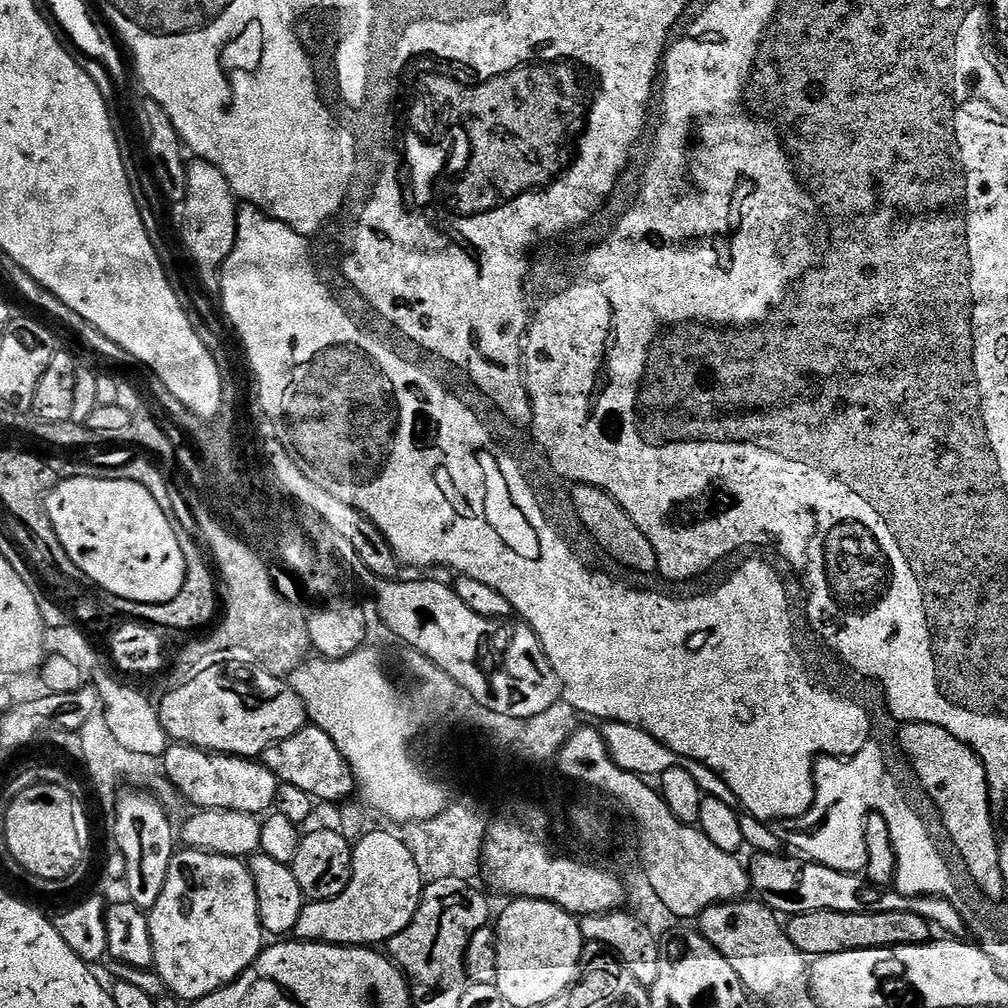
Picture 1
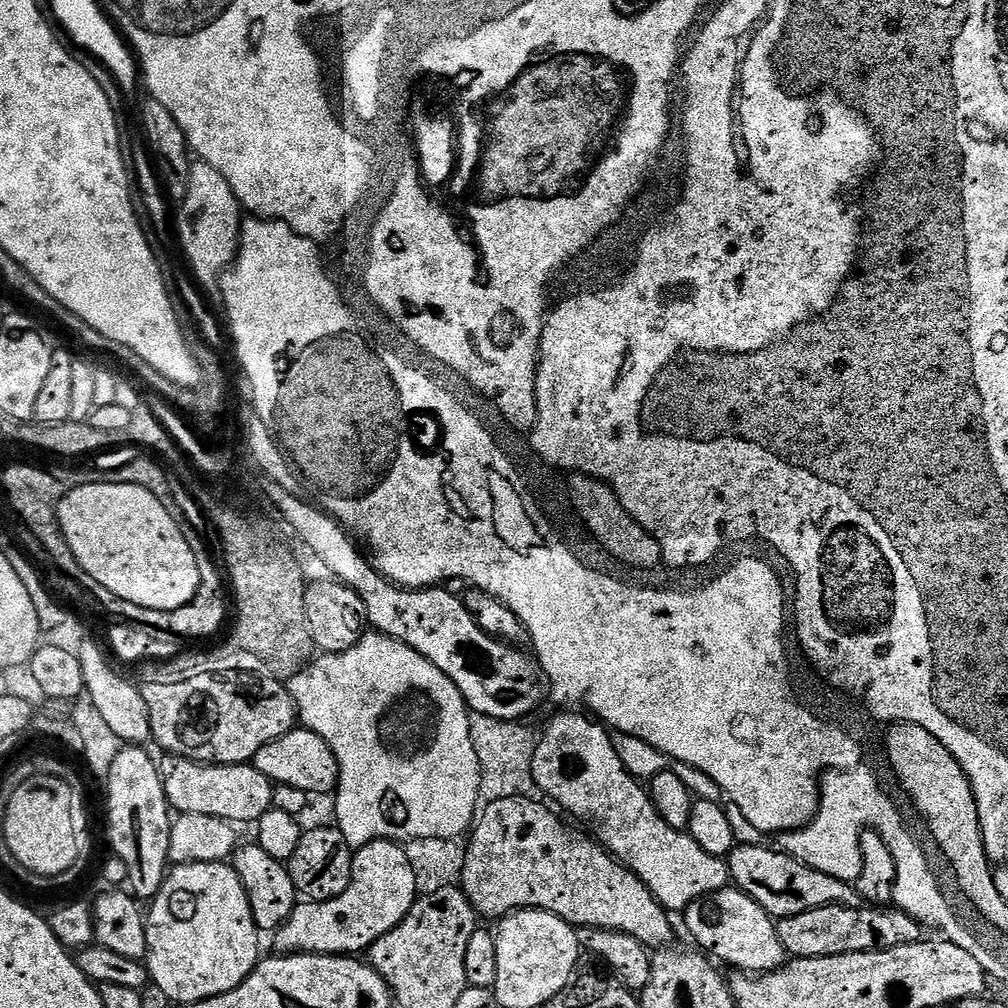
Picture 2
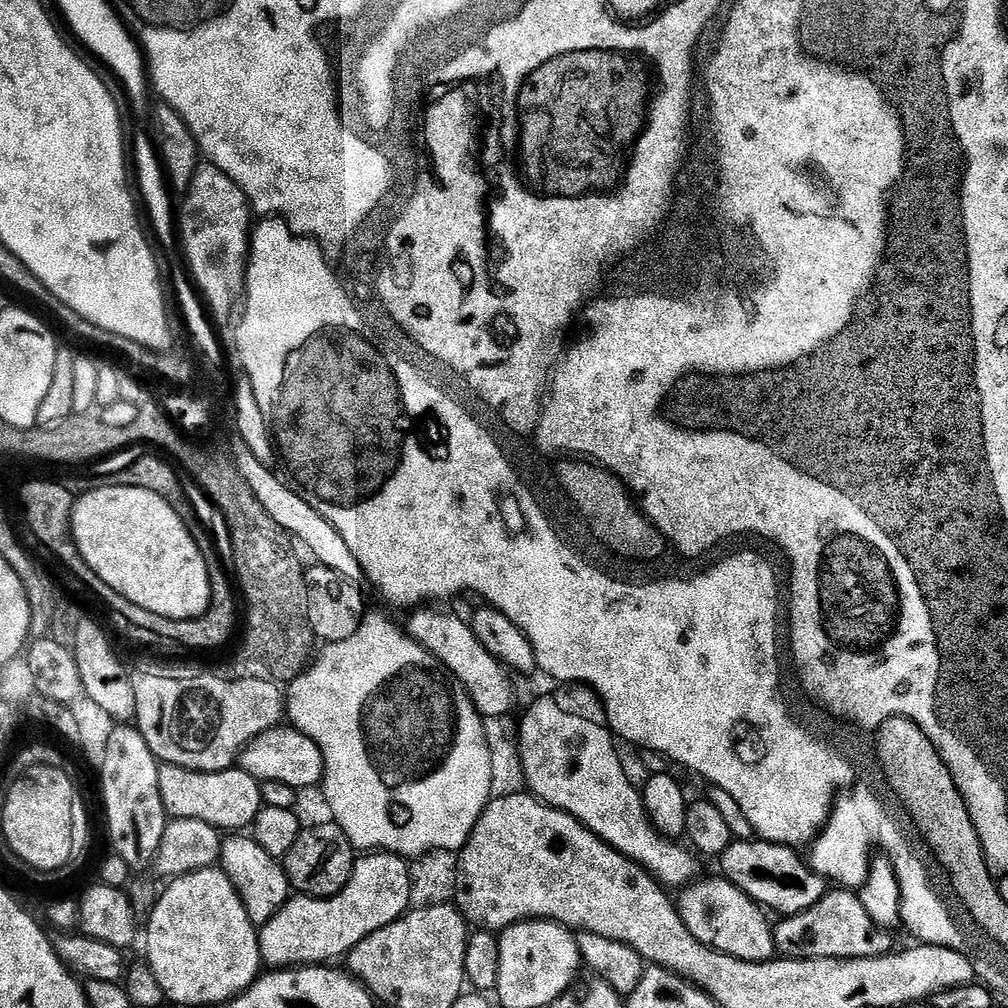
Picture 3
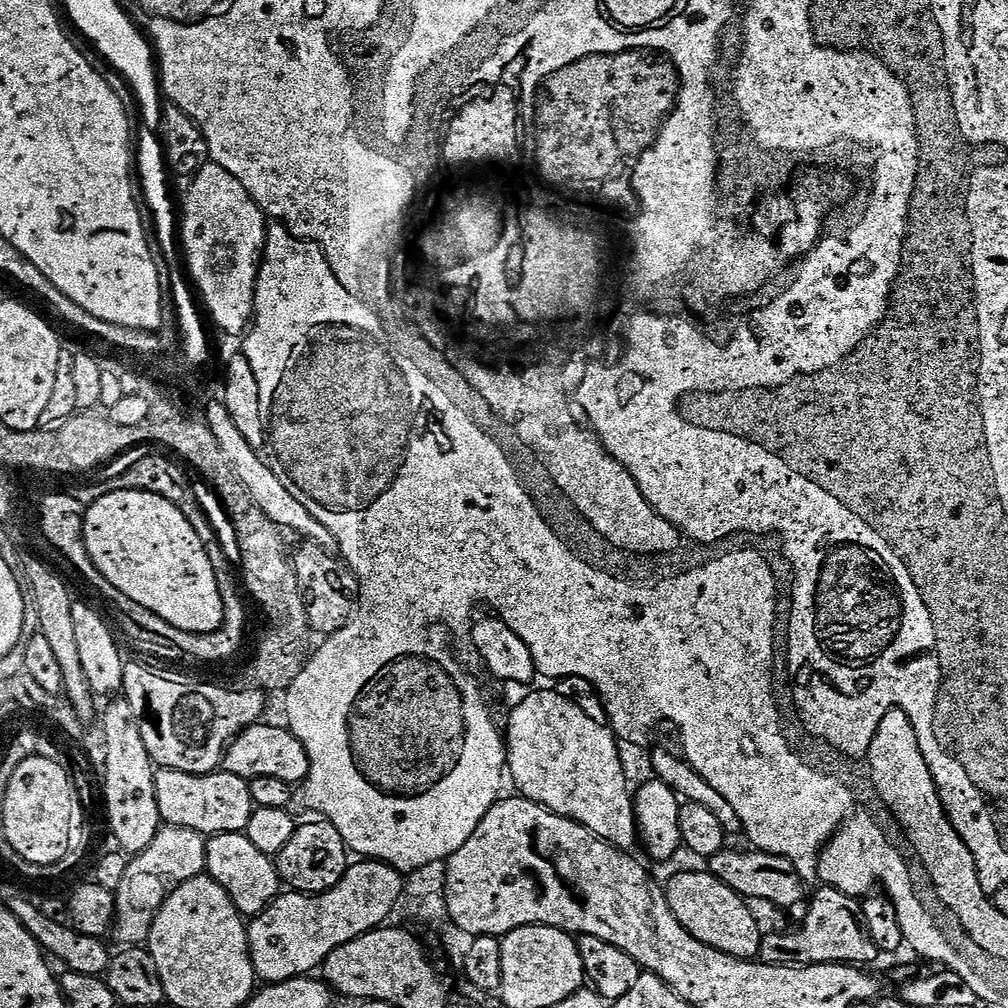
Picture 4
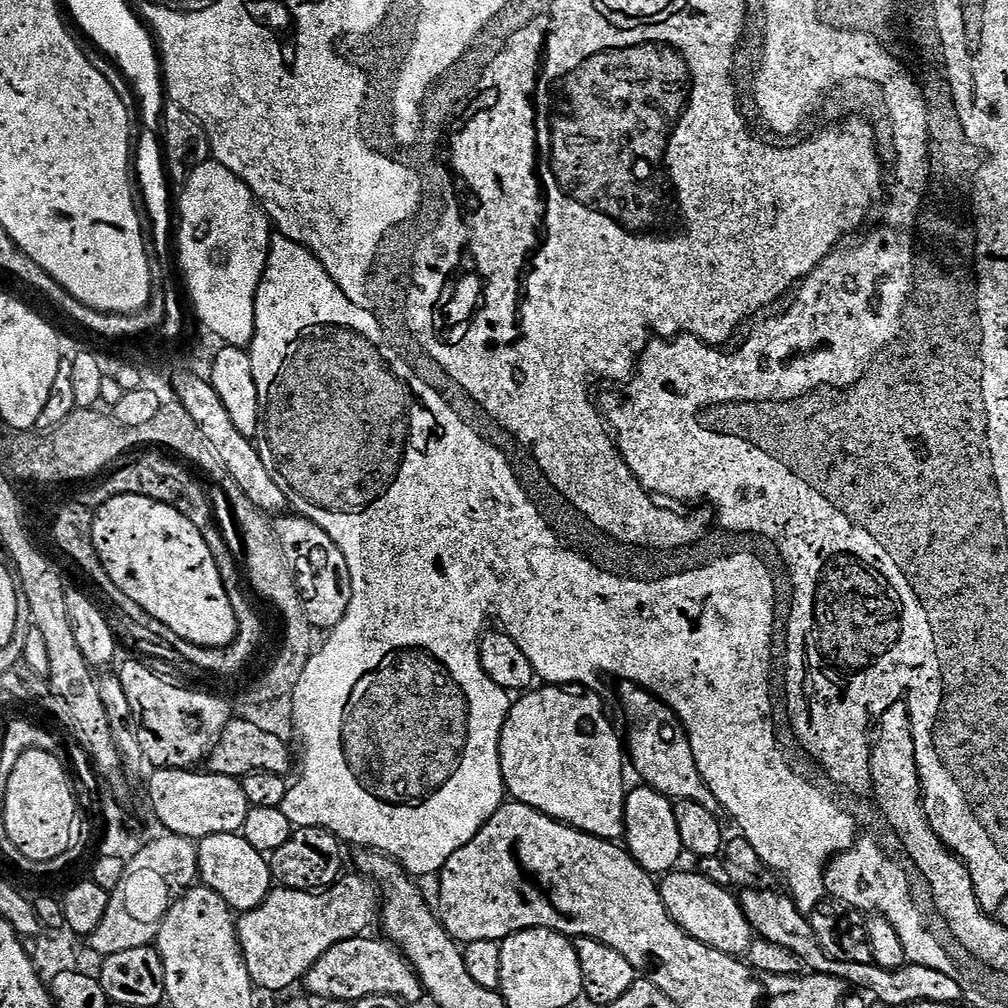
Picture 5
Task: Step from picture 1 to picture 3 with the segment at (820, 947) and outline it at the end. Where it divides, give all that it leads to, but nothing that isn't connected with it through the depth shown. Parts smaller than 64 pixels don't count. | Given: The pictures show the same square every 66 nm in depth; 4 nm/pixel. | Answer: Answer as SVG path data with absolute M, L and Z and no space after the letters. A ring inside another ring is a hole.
M829 890L810 910L777 919L772 924L775 955L785 960L814 958L874 958L893 951L893 933L877 926L852 890Z

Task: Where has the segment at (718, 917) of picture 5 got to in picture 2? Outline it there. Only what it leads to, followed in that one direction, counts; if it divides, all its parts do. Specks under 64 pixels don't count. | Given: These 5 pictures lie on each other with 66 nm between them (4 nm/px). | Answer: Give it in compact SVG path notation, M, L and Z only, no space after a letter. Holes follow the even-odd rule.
M735 886L698 898L684 909L682 919L689 934L696 939L695 947L707 953L713 961L736 968L732 970L744 974L763 974L783 968L786 963L786 953L776 929L777 921L762 910L754 898Z

